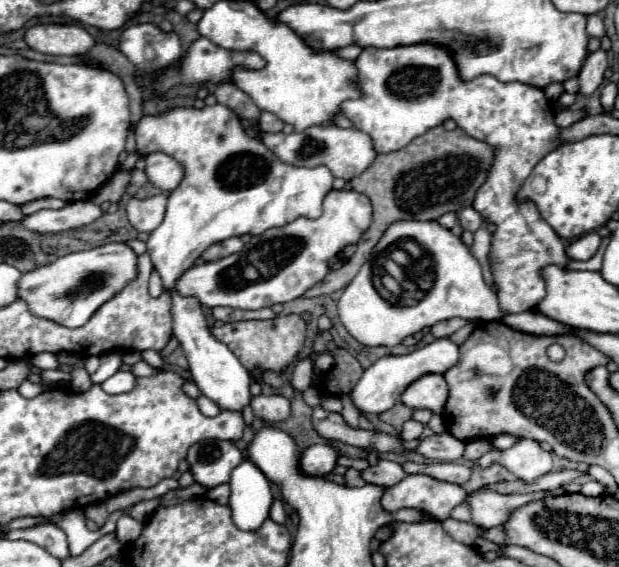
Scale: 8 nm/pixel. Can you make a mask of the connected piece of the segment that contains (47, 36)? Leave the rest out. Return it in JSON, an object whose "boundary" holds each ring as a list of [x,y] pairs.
{"boundary":[[[38,24],[24,36],[32,50],[42,54],[84,56],[94,46],[94,38],[74,24]]]}

